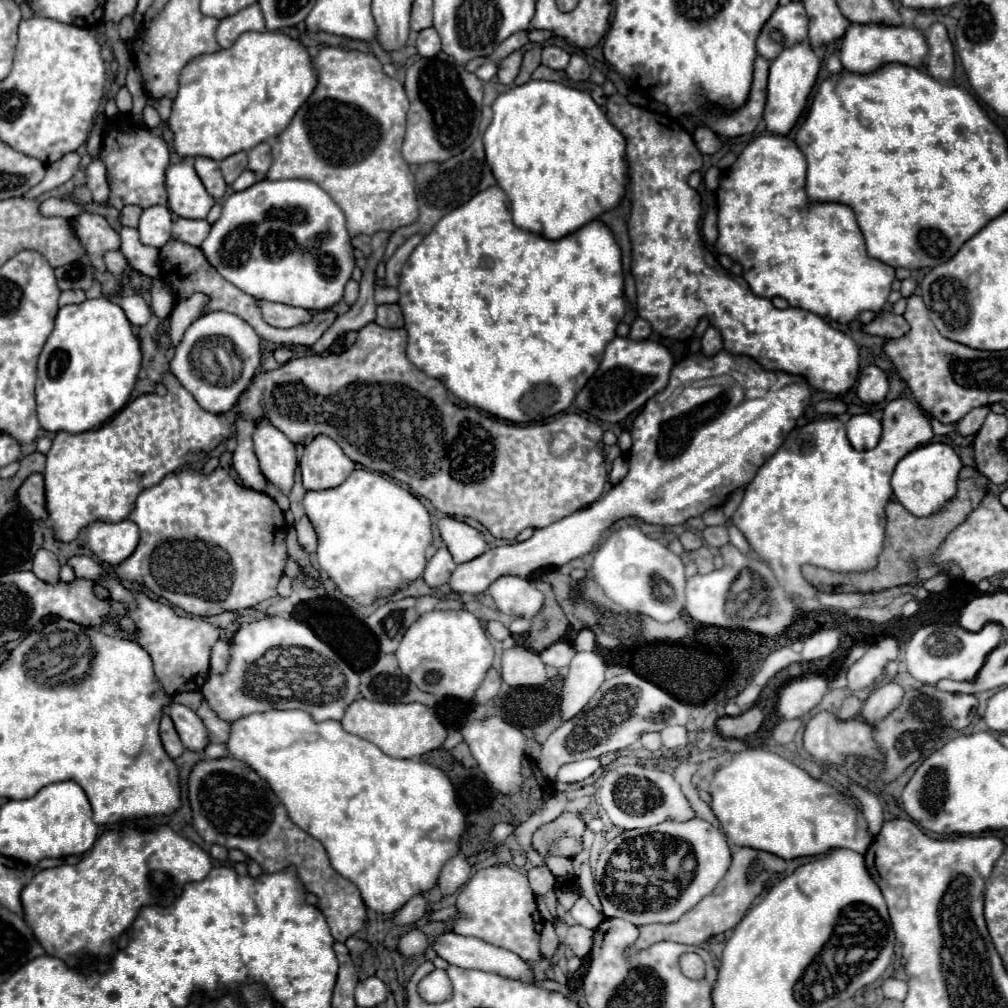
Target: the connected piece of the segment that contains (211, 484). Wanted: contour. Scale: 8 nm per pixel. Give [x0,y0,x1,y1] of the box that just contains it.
[117,468,287,614]

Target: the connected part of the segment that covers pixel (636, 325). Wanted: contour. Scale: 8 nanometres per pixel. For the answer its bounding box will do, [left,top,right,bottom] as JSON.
[629,318,651,340]

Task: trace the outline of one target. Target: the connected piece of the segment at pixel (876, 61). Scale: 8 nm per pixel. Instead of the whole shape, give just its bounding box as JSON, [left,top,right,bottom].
[841,24,927,74]

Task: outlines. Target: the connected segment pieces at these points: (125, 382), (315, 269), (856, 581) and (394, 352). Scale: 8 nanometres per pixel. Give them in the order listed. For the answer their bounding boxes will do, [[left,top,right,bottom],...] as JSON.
[[37,298,141,434],[201,180,355,312],[801,466,987,594],[239,322,607,540]]

